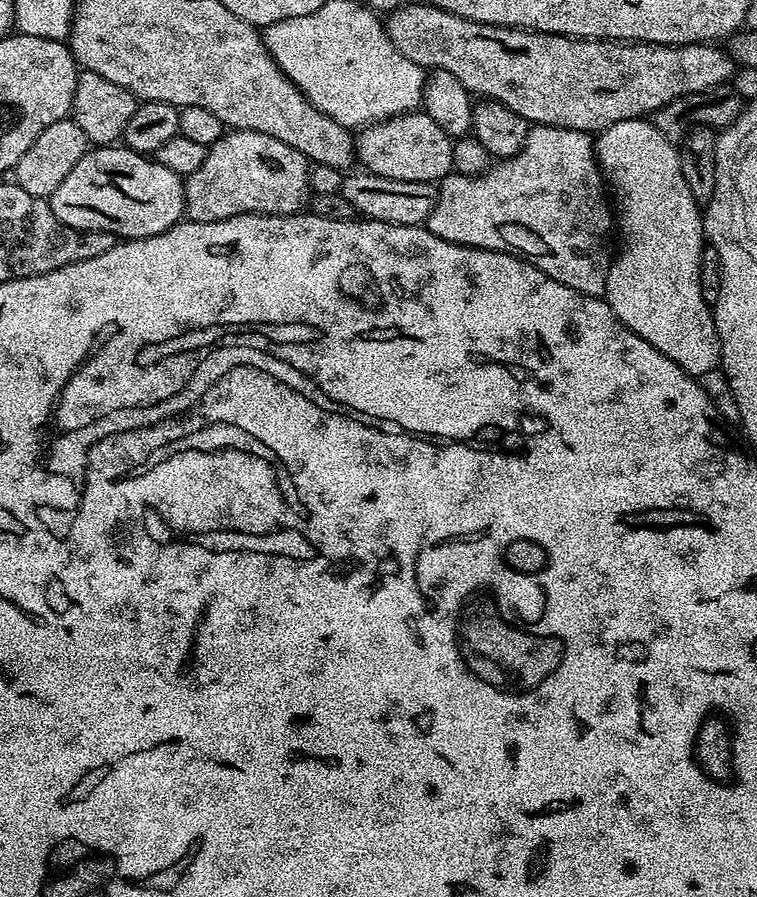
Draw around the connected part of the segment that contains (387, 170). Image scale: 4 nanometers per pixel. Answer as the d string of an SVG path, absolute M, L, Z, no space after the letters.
M423 110L406 112L403 116L392 116L388 120L377 120L375 124L361 127L354 143L357 161L367 171L382 178L431 184L443 180L453 171L454 140Z

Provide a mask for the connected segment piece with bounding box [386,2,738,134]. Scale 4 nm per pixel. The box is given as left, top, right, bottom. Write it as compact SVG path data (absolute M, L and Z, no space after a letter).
M432 3L424 4L404 4L401 8L396 8L386 16L386 27L390 42L410 62L414 62L419 68L425 70L446 70L449 74L454 74L455 78L465 87L473 97L483 98L484 100L493 100L496 104L506 106L514 110L529 125L549 124L555 128L573 128L579 132L589 134L599 134L605 128L614 126L618 122L627 120L638 120L641 118L651 117L662 106L674 102L688 94L698 94L699 92L711 92L721 86L727 85L731 81L738 65L723 47L713 46L711 43L702 44L633 44L631 42L621 42L618 40L582 40L575 36L559 36L549 32L530 32L526 28L503 28L497 24L479 24L473 20L464 20L460 16L450 14L441 8L435 8Z

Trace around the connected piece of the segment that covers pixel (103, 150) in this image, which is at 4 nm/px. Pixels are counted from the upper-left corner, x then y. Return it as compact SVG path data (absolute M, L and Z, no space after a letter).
M96 146L85 152L62 186L54 190L50 203L66 226L83 232L109 232L121 241L162 234L186 216L181 176L126 146Z

